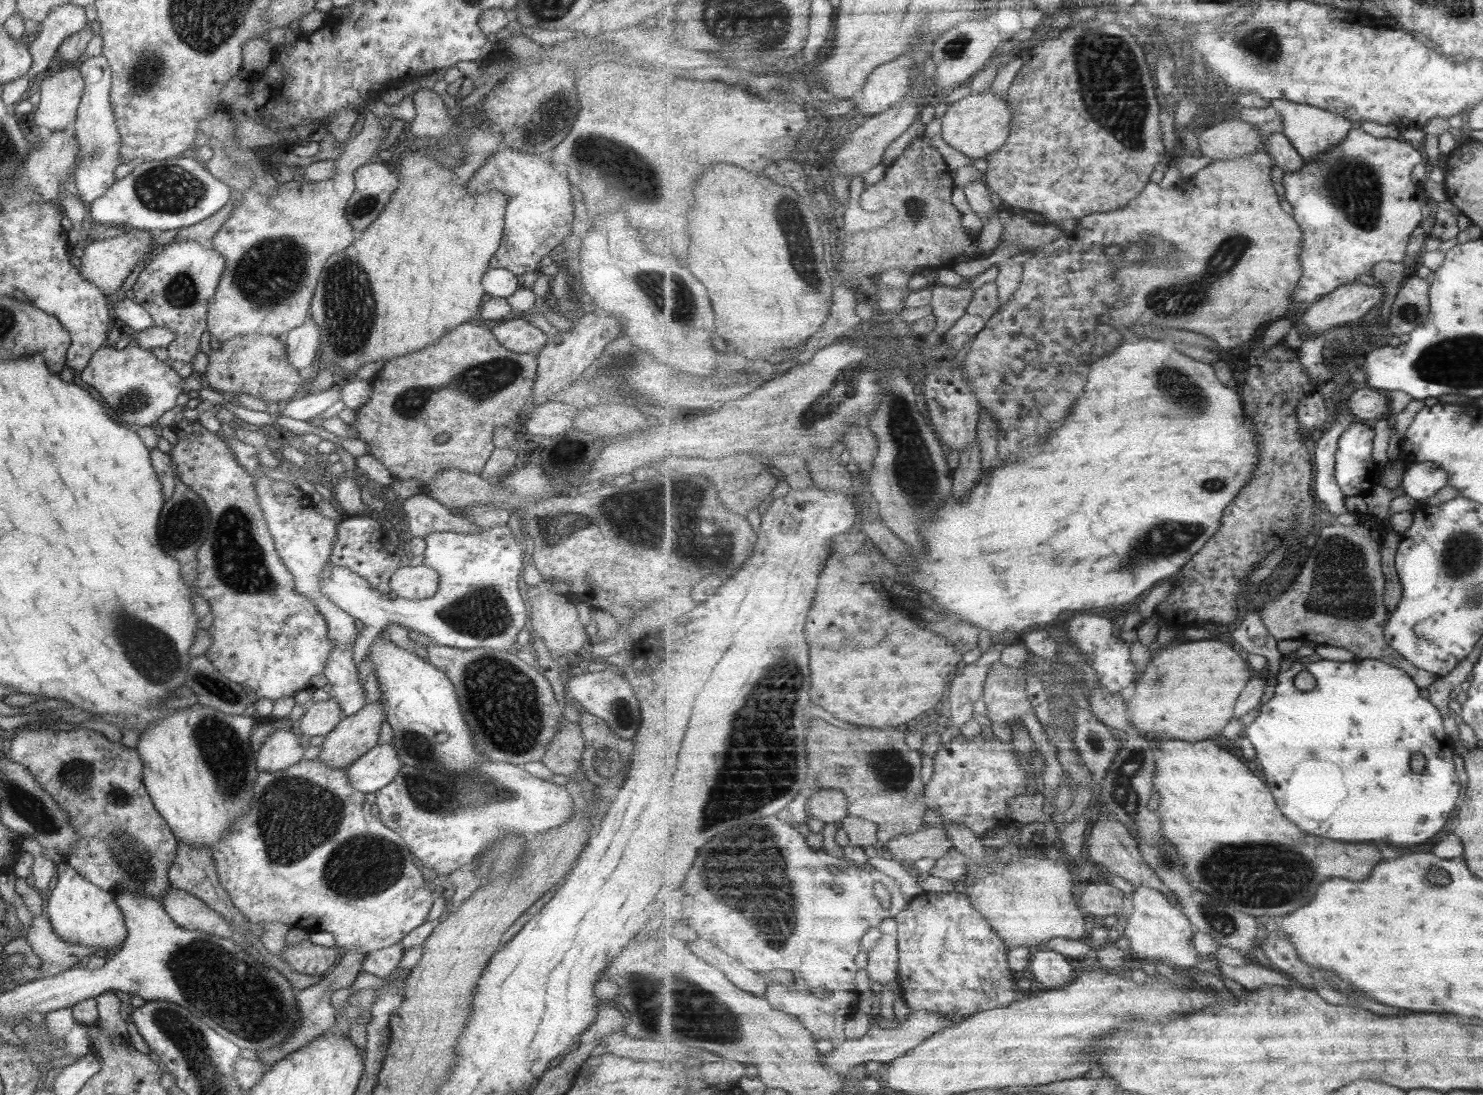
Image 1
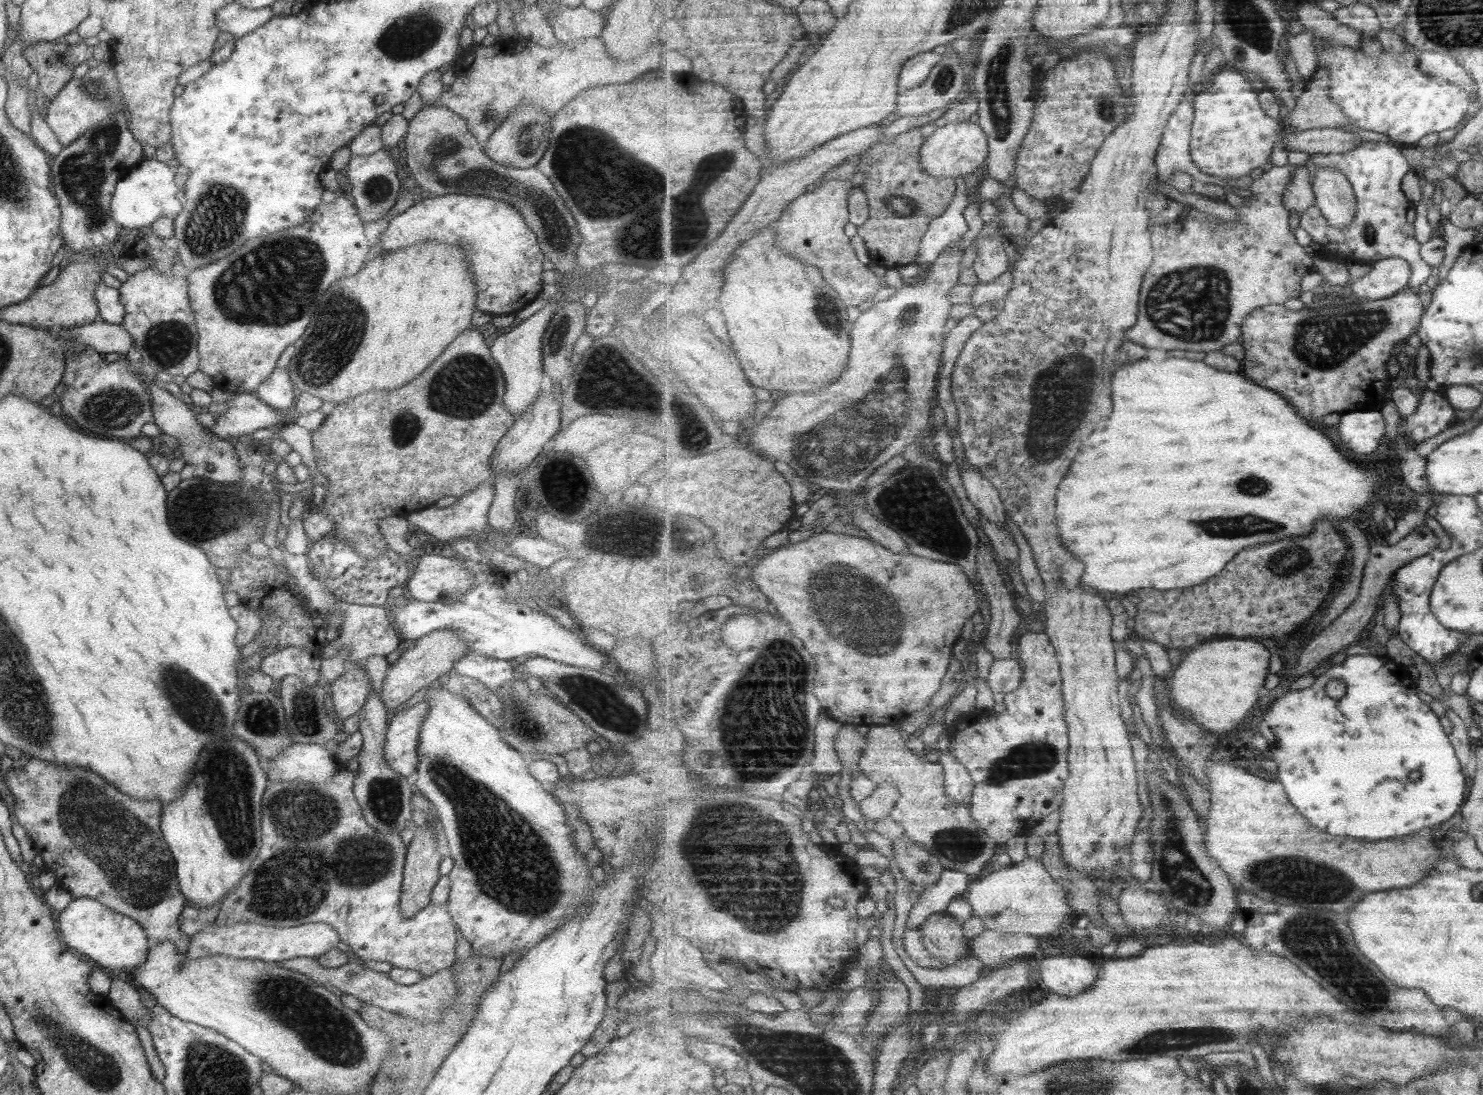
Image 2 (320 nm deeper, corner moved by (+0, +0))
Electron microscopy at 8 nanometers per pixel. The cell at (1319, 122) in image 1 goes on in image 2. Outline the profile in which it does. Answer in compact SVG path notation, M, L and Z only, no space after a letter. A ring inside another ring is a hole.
M1312 166L1316 205L1331 226L1348 228L1357 212L1357 200L1351 182L1337 169Z

